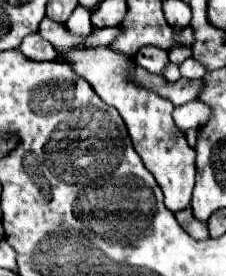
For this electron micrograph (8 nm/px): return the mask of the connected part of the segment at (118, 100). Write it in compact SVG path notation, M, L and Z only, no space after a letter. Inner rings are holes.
M44 18L40 22L38 34L48 40L52 46L56 46L58 50L68 54L68 60L74 66L74 72L80 74L92 88L94 92L110 106L114 106L120 116L126 122L128 134L132 138L134 150L140 154L144 166L154 174L156 182L160 184L162 192L164 192L164 204L168 210L178 212L184 210L190 204L192 198L192 190L194 190L194 174L196 174L196 154L194 148L188 146L186 138L182 136L182 132L176 128L174 120L172 120L172 102L168 102L166 98L160 98L154 92L148 92L140 86L136 86L134 82L128 80L130 70L134 68L134 62L124 56L124 54L116 54L112 52L108 46L98 46L98 48L86 48L86 50L78 50L76 46L80 42L84 42L84 38L78 36L70 36L64 28L64 24L52 22L50 18Z

